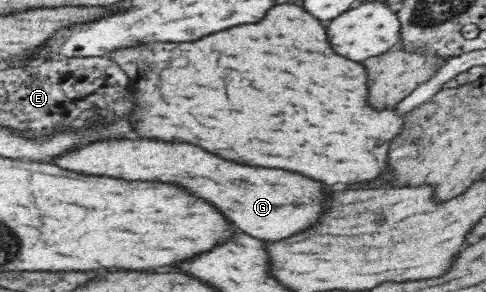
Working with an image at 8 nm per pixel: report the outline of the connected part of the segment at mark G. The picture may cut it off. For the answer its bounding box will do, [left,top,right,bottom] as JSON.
[55,138,327,240]

